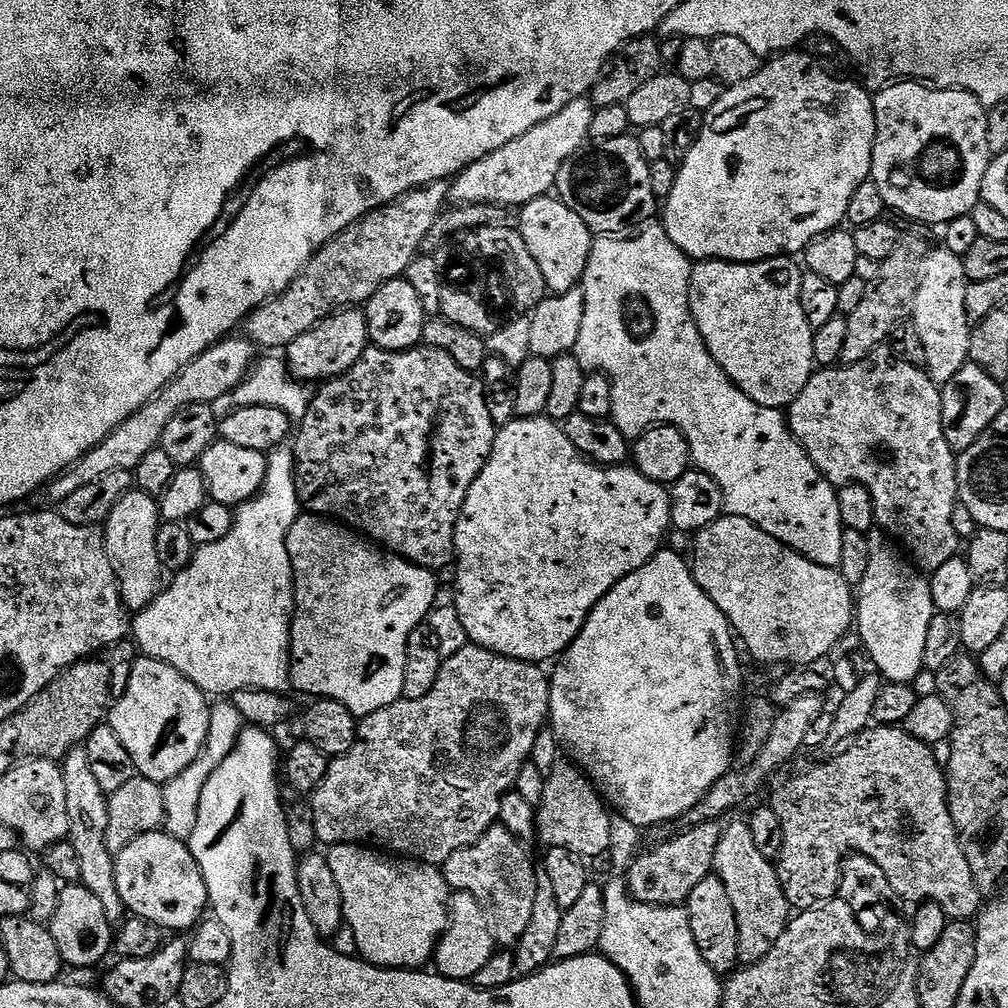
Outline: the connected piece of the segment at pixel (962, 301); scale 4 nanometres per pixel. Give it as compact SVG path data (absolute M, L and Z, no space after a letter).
M943 246L937 248L937 252L936 249L929 251L924 259L910 323L918 330L918 338L922 338L922 346L926 350L923 367L928 377L937 386L943 386L958 374L958 370L962 370L964 364L969 363L973 325L966 314L966 290L970 281L966 278L963 259Z

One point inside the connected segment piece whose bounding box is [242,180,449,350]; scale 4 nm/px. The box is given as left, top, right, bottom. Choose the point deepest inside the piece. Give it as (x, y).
(351, 268)

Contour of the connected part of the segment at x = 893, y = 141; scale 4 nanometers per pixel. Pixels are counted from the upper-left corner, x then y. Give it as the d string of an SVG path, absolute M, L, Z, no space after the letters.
M892 82L887 86L881 87L884 88L880 93L875 93L874 96L874 107L876 109L876 137L874 138L874 150L872 151L872 174L871 179L878 186L878 190L882 193L882 198L884 199L885 209L891 210L892 208L896 212L901 212L908 220L921 220L924 224L940 224L939 226L947 226L951 220L954 218L962 218L963 216L971 216L974 206L978 203L981 203L982 197L980 191L982 190L982 182L986 178L986 170L988 169L989 164L992 163L994 159L994 154L990 150L990 146L986 142L986 126L988 125L988 114L985 108L985 105L981 104L980 100L976 96L971 96L969 92L961 92L959 90L941 90L938 88L933 88L923 82Z

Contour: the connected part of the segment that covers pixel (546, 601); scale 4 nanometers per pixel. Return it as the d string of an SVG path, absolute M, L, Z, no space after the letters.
M545 415L513 418L510 423L503 425L497 431L490 458L478 474L474 486L470 486L463 513L456 523L454 613L456 612L465 634L472 639L469 641L475 647L497 652L506 658L524 660L527 664L543 665L544 660L555 661L563 657L565 650L576 641L577 634L582 630L594 606L598 606L600 599L614 585L622 582L622 578L646 566L646 562L650 562L652 555L661 551L663 544L660 543L663 540L665 543L671 528L670 492L665 485L650 482L650 478L646 478L634 466L601 468L599 464L592 463L582 454L578 454L578 450L574 450L574 445L570 443L570 438L566 438L563 427Z

